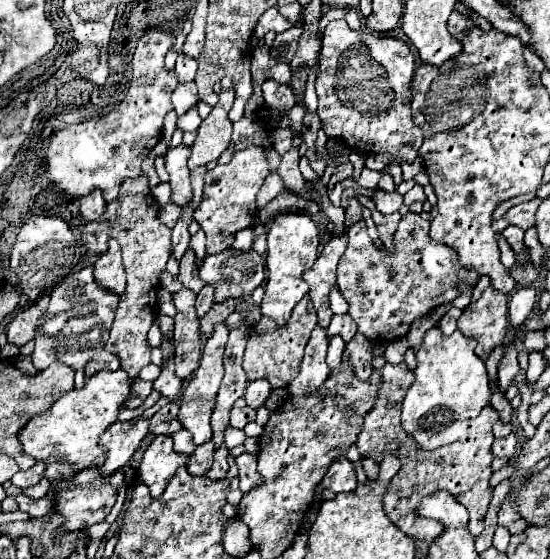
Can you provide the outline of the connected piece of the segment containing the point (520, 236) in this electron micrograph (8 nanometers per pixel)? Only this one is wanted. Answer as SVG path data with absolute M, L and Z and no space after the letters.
M508 225L508 227L502 231L502 235L504 235L506 241L510 243L510 247L518 253L518 261L526 261L528 257L524 255L524 231L518 229L518 227L514 227L514 225Z

